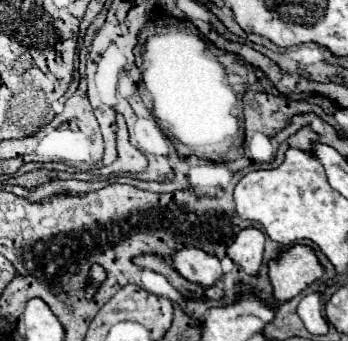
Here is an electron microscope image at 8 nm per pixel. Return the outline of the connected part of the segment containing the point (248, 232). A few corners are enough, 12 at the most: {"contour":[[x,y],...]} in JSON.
{"contour":[[248,227],[228,247],[228,257],[258,275],[264,233]]}

